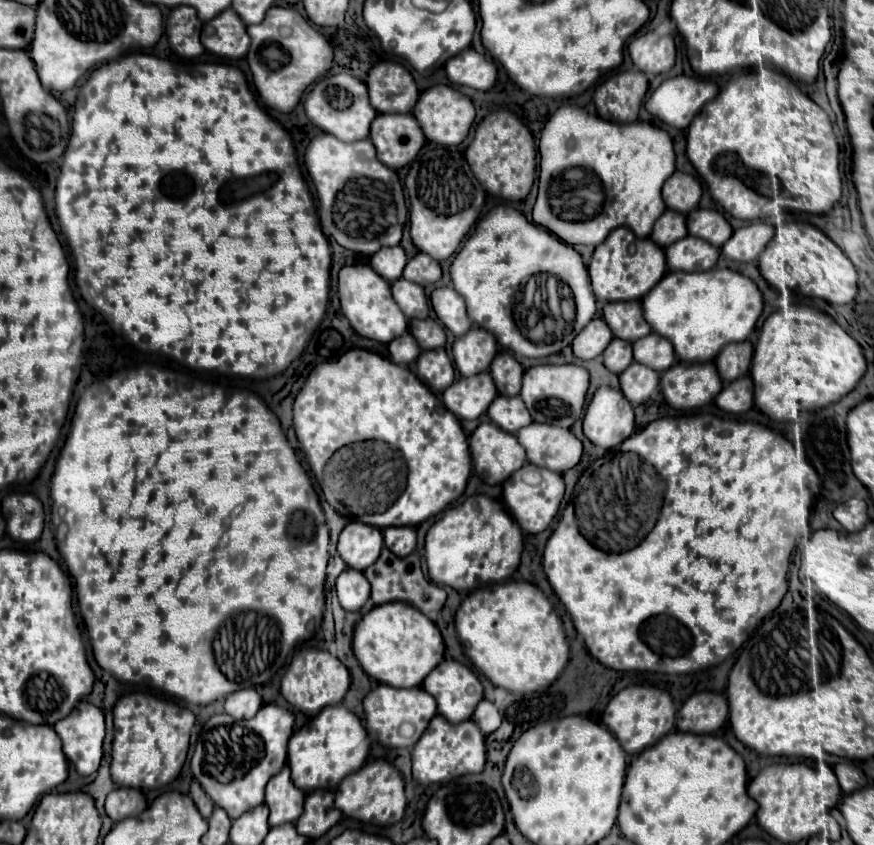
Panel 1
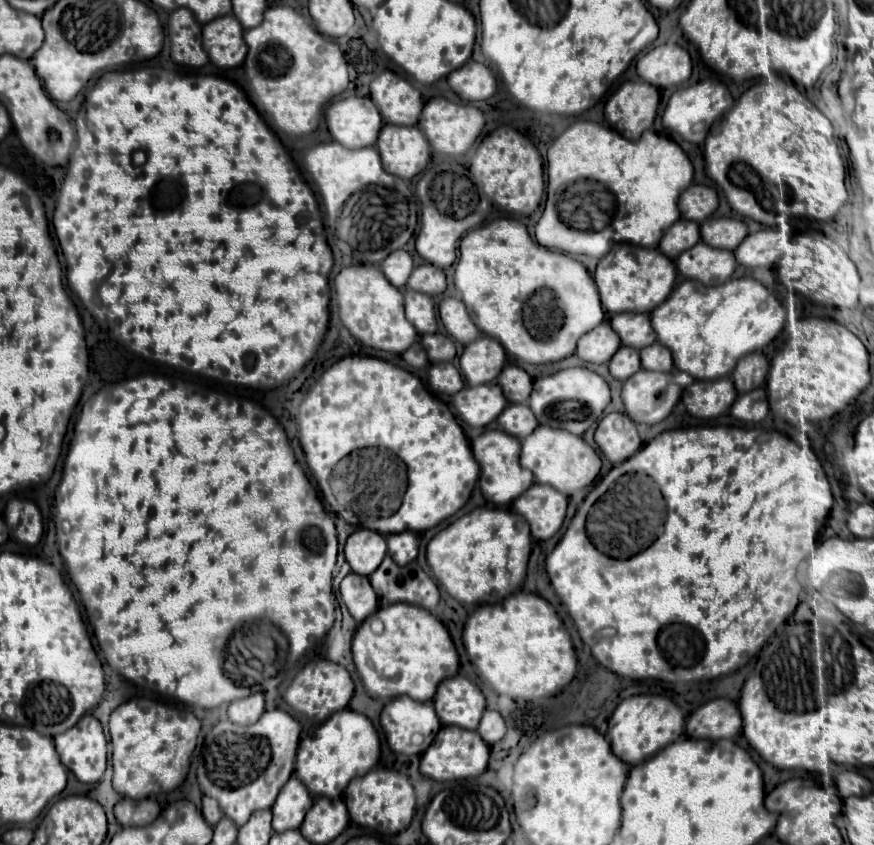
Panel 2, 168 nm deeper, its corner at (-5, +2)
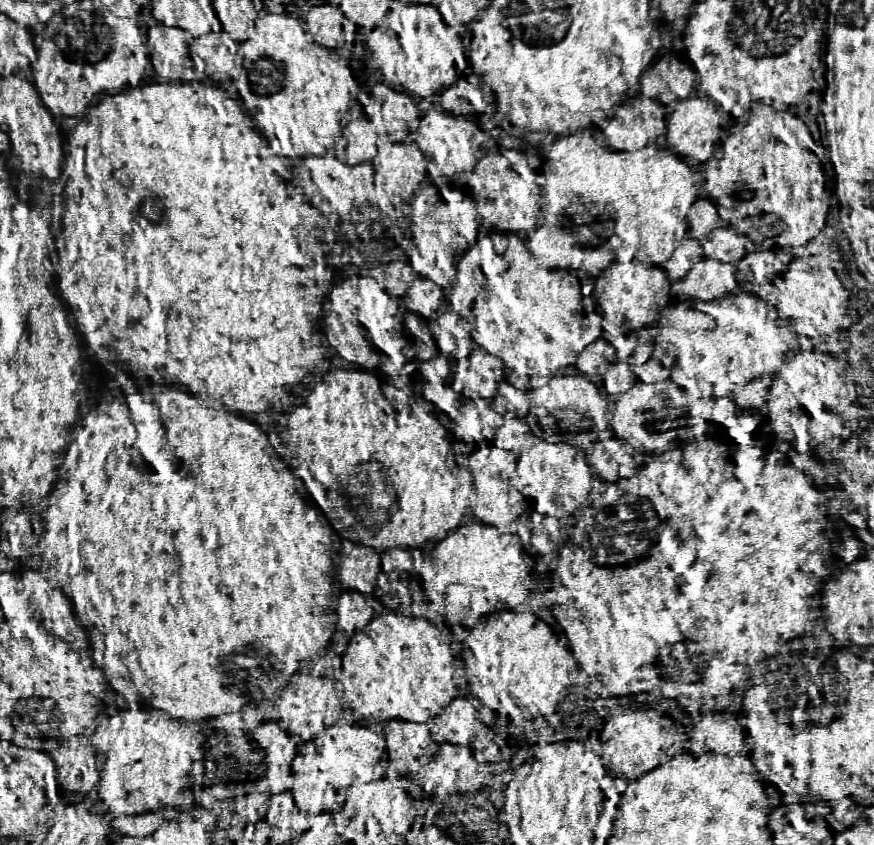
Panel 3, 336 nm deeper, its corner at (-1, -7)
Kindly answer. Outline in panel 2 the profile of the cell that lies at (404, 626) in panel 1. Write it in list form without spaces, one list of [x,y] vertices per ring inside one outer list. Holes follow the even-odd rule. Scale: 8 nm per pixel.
[[[390,604],[366,618],[352,642],[354,664],[372,698],[410,696],[418,702],[432,700],[440,680],[458,672],[458,652],[448,630],[424,608],[412,604]],[[374,618],[382,622],[382,632],[374,634]]]

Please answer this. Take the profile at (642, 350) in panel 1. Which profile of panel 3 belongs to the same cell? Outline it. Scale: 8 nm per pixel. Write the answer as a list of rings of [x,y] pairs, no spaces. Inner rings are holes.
[[[650,359],[650,361],[646,361],[644,365],[634,367],[634,373],[636,373],[638,381],[642,381],[642,383],[650,383],[650,385],[668,379],[666,369],[662,369],[662,365],[660,365],[656,359]]]

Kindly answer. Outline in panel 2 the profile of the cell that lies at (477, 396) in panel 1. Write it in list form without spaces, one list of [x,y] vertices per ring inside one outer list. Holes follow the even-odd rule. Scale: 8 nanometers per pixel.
[[[490,382],[462,388],[462,392],[456,392],[452,396],[452,404],[466,424],[478,428],[496,420],[508,400],[504,398],[502,388],[498,388],[496,382]]]

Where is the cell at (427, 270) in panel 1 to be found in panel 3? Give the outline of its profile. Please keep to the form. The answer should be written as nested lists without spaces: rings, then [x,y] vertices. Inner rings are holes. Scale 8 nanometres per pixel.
[[[414,279],[410,283],[410,291],[404,297],[404,307],[408,311],[420,313],[424,317],[430,317],[432,313],[436,313],[442,307],[442,289],[432,283],[430,279]]]

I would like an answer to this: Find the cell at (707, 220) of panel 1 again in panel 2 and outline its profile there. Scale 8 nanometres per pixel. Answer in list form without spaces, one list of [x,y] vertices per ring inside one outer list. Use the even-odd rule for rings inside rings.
[[[710,218],[700,224],[702,242],[712,248],[734,250],[748,234],[748,228],[742,220],[736,218]]]

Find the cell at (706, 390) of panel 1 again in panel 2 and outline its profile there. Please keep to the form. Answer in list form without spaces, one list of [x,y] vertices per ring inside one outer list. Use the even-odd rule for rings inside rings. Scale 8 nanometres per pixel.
[[[730,378],[722,380],[696,380],[682,394],[682,404],[696,418],[714,418],[730,408],[738,392]]]

